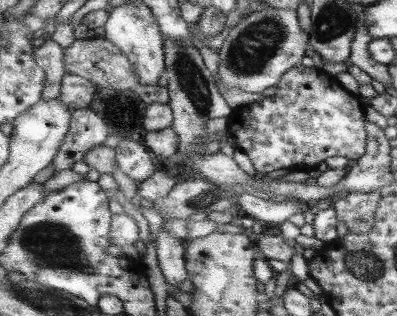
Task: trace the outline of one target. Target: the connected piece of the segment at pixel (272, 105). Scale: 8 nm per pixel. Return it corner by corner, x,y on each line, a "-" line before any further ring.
301,64
283,76
277,94
236,110
228,118
228,131
237,140
237,148
250,156
260,175
288,170
317,174
319,164
333,156
358,161
367,154
366,108
363,99
343,88
337,76

